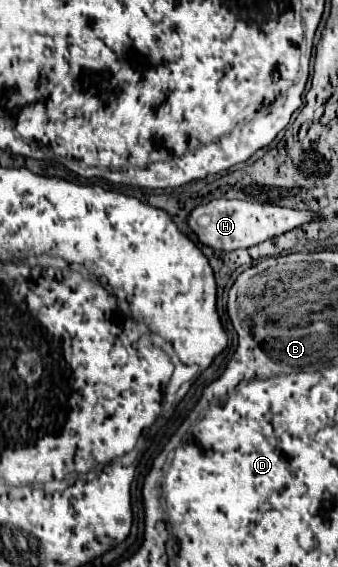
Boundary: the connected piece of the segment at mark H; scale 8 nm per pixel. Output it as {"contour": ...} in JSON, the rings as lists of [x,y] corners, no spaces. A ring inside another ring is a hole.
{"contour":[[[214,199],[206,205],[196,207],[188,217],[188,225],[198,235],[198,239],[204,245],[210,245],[212,249],[222,249],[222,251],[234,251],[240,247],[258,245],[266,239],[272,239],[290,229],[302,227],[310,221],[322,221],[322,217],[314,211],[296,211],[296,209],[288,209],[288,207],[250,203],[250,201],[238,201],[238,199],[232,199],[232,201]]]}

